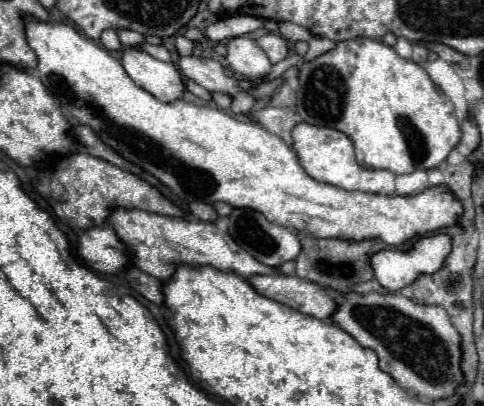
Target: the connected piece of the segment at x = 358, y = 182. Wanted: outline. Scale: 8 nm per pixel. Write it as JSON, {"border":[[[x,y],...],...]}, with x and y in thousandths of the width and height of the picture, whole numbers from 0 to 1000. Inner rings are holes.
{"border":[[[616,303],[603,318],[603,342],[607,342],[607,372],[616,377],[620,406],[628,421],[665,451],[694,456],[719,470],[756,470],[756,475],[781,475],[781,480],[814,480],[814,441],[818,431],[798,421],[798,416],[756,416],[744,411],[731,392],[731,357],[715,328],[694,323],[686,313],[657,313],[640,303]]]}

